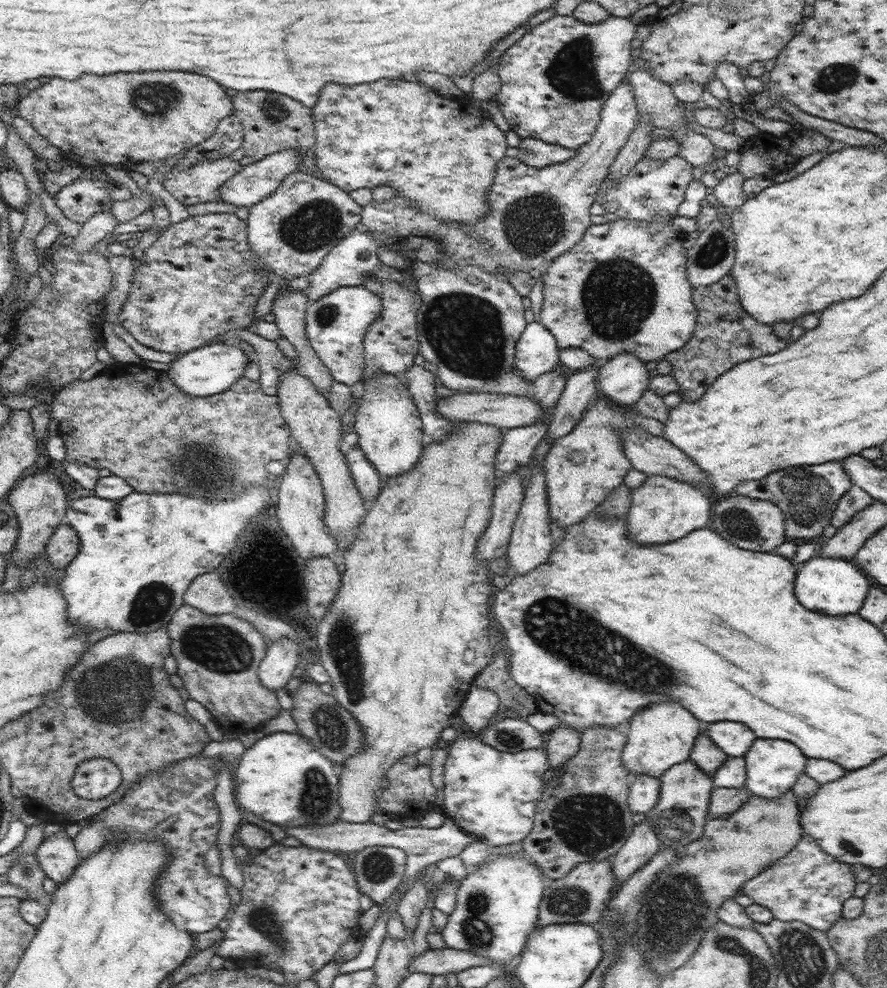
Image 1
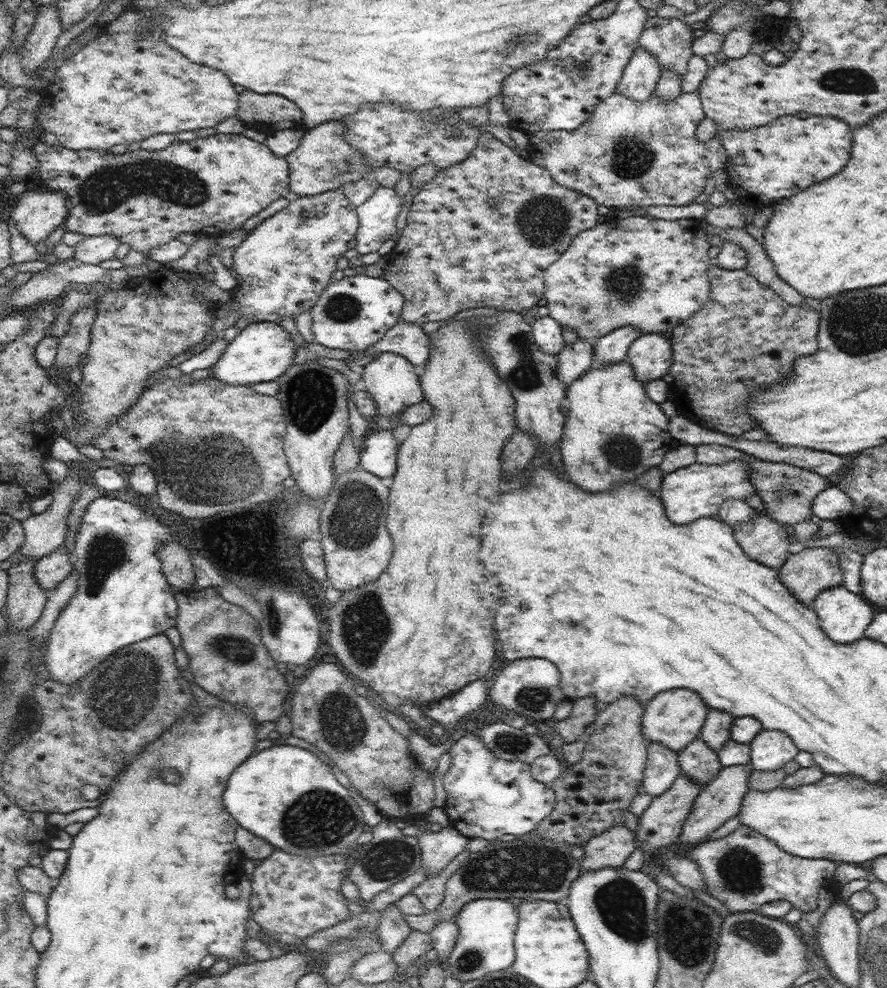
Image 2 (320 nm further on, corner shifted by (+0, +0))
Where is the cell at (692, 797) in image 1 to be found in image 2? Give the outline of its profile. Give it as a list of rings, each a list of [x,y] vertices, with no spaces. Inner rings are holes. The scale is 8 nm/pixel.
[[[700,737],[678,752],[681,774],[689,776],[704,786],[721,771],[722,763],[718,753],[713,751]]]

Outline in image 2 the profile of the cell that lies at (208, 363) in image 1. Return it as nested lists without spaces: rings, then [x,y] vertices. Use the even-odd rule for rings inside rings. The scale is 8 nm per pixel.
[[[275,322],[250,323],[234,341],[228,343],[220,360],[212,366],[213,378],[227,385],[248,385],[257,382],[278,381],[285,370],[294,363],[297,347],[290,334]]]

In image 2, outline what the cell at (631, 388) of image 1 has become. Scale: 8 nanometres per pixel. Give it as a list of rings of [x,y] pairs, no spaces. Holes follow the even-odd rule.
[[[665,333],[641,334],[629,346],[627,359],[633,366],[635,377],[646,385],[669,373],[673,363],[671,340]]]

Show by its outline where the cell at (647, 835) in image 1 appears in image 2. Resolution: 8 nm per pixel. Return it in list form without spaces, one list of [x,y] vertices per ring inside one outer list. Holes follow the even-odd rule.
[[[680,774],[666,792],[653,797],[650,806],[638,818],[638,829],[635,831],[636,848],[641,849],[644,853],[649,853],[654,850],[661,850],[664,846],[673,846],[681,835],[688,813],[692,811],[693,800],[702,787],[689,776]]]

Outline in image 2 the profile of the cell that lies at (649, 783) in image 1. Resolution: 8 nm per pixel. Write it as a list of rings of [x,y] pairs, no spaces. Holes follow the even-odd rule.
[[[658,741],[650,742],[647,748],[647,761],[640,788],[654,797],[666,792],[681,774],[678,752],[669,749]]]

